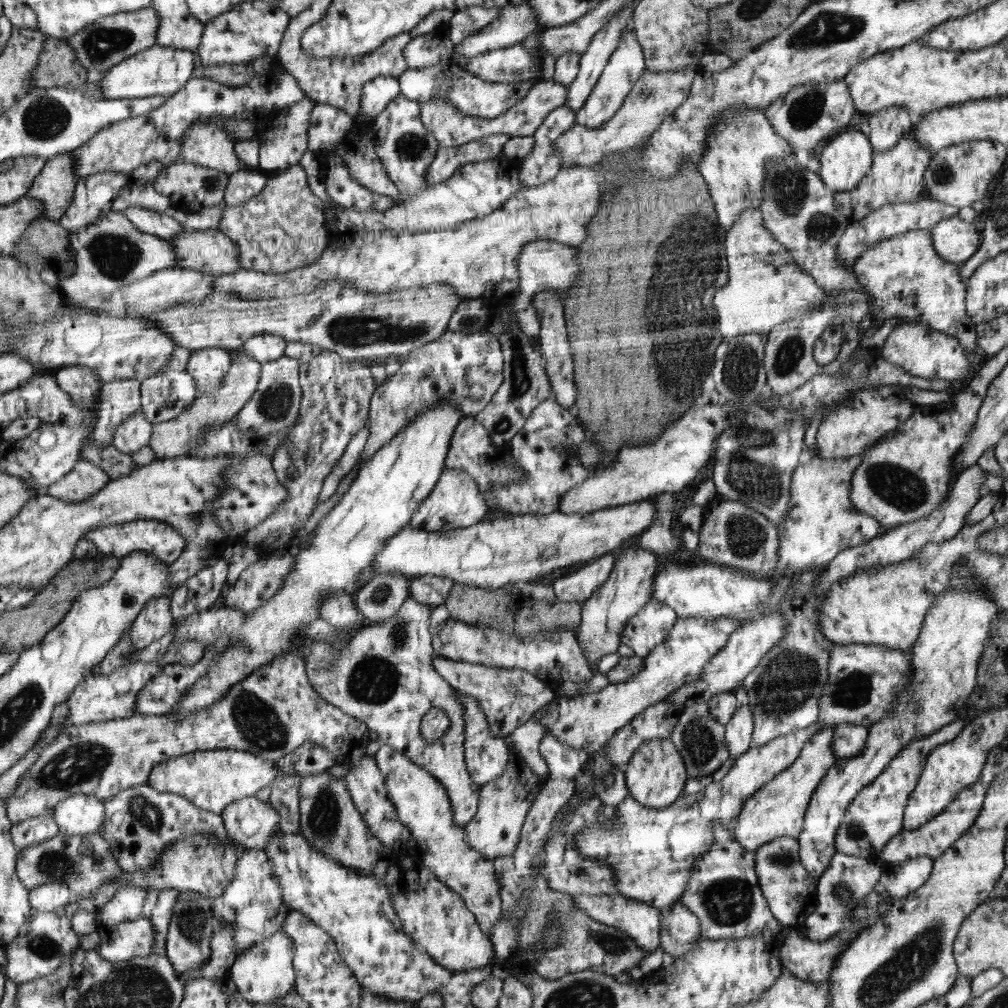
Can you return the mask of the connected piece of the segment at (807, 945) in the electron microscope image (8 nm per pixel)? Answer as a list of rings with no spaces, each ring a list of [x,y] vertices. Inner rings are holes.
[[[846,925],[836,935],[822,942],[814,942],[808,939],[804,933],[798,929],[788,929],[787,933],[780,938],[780,958],[784,969],[788,970],[794,978],[804,980],[814,984],[828,981],[828,975],[832,973],[832,968],[837,963],[841,950],[852,942],[863,929],[862,925]]]

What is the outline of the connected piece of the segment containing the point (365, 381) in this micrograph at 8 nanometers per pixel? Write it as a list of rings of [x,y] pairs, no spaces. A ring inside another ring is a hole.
[[[330,351],[313,354],[299,362],[299,383],[302,384],[303,399],[302,408],[299,410],[298,424],[288,430],[286,444],[282,448],[278,447],[271,457],[275,474],[278,475],[281,484],[288,487],[288,495],[290,496],[285,505],[276,509],[262,524],[247,530],[242,542],[244,545],[256,548],[272,532],[290,533],[294,524],[307,522],[312,516],[312,512],[317,506],[324,478],[330,474],[339,458],[344,454],[352,437],[364,428],[366,419],[369,418],[370,402],[377,388],[374,378],[372,378],[371,365],[367,360],[346,359]]]

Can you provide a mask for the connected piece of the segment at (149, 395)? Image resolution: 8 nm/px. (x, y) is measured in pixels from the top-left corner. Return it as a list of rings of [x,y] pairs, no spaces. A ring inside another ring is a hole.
[[[174,347],[168,365],[164,365],[154,376],[142,381],[140,386],[142,408],[140,413],[147,416],[152,424],[176,420],[185,408],[192,406],[200,392],[195,385],[194,378],[186,372],[186,363],[190,359],[190,350]]]

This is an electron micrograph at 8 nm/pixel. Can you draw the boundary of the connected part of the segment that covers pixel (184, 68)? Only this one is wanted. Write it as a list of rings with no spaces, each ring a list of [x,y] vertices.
[[[158,44],[120,61],[112,69],[93,77],[99,81],[103,89],[103,98],[108,100],[135,99],[153,96],[172,96],[178,93],[193,77],[196,66],[196,51],[178,50],[172,46]]]

